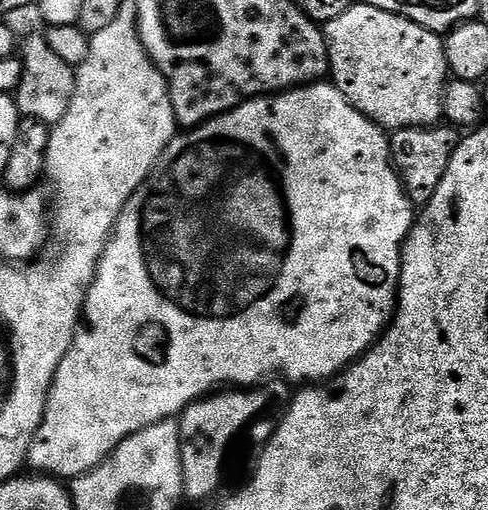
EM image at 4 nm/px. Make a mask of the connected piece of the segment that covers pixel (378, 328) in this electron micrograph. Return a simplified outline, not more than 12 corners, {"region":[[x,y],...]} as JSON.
{"region":[[330,81],[176,134],[27,463],[335,378],[417,208]]}

